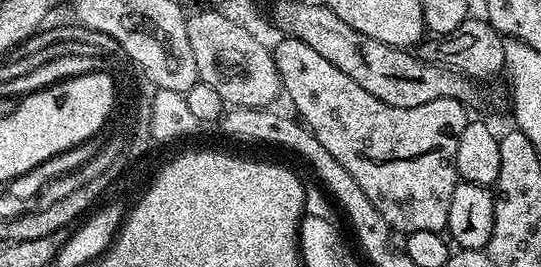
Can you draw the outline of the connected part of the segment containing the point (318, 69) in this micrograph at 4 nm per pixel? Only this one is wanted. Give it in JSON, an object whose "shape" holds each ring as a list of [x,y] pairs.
{"shape":[[[288,36],[272,47],[274,62],[281,76],[283,94],[293,101],[296,117],[304,122],[309,130],[355,176],[355,184],[367,192],[367,200],[387,220],[394,231],[402,235],[411,232],[440,232],[449,225],[451,196],[455,196],[457,177],[457,138],[463,136],[463,128],[471,120],[466,103],[459,100],[431,100],[431,104],[419,104],[419,108],[395,108],[375,100],[371,92],[363,92],[347,72],[339,72],[331,60],[323,60],[319,52],[307,48],[297,38]]]}

